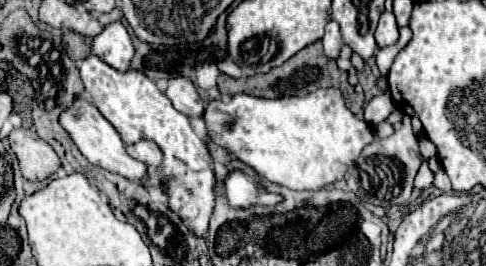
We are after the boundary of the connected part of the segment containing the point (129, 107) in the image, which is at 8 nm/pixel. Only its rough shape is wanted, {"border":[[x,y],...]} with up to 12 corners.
{"border":[[96,54],[86,96],[124,144],[154,140],[158,178],[204,236],[215,204],[210,154],[166,94]]}

